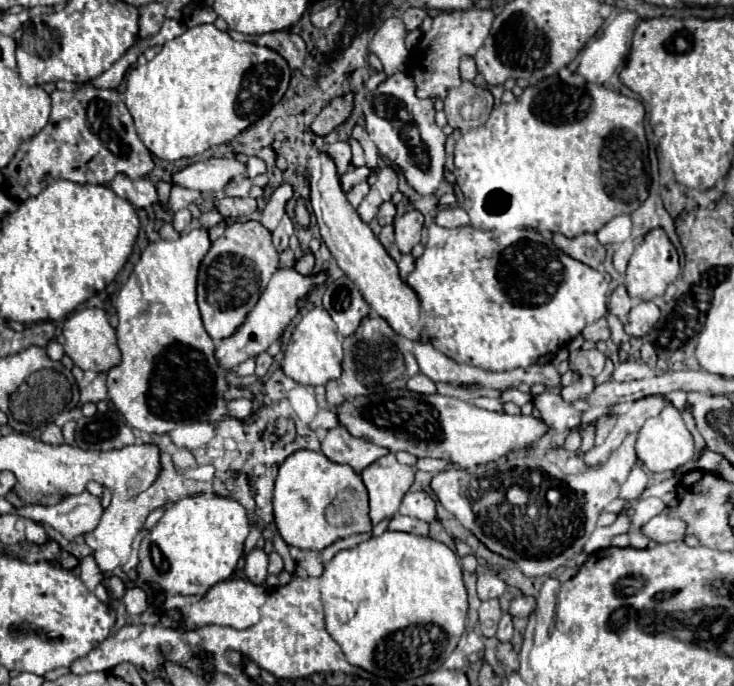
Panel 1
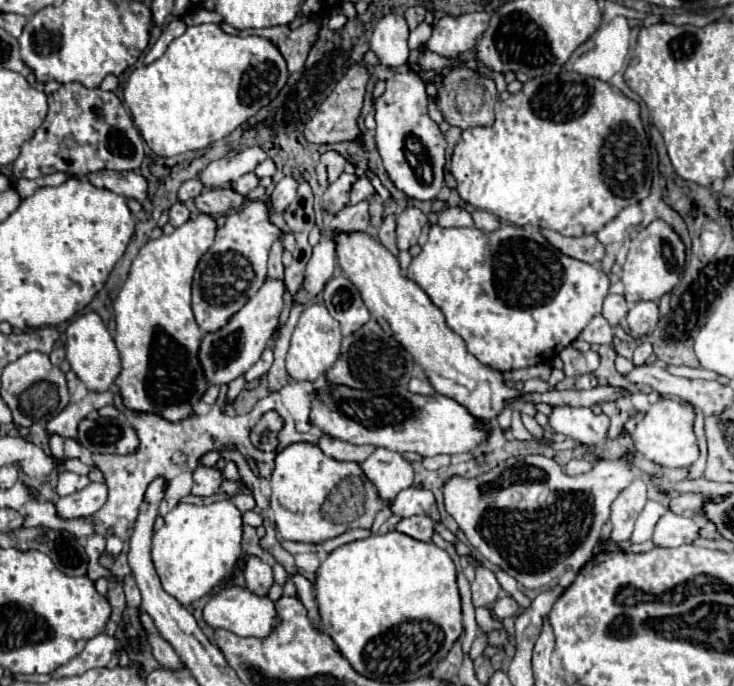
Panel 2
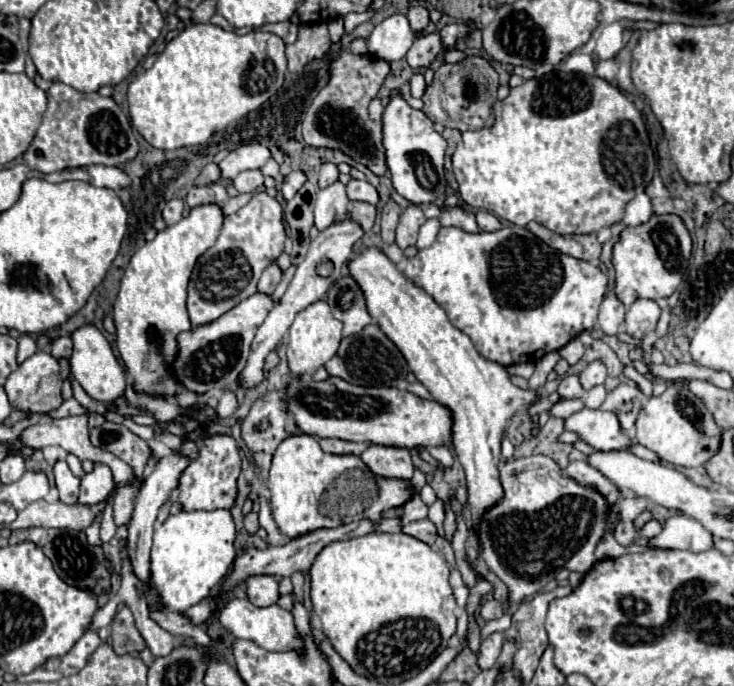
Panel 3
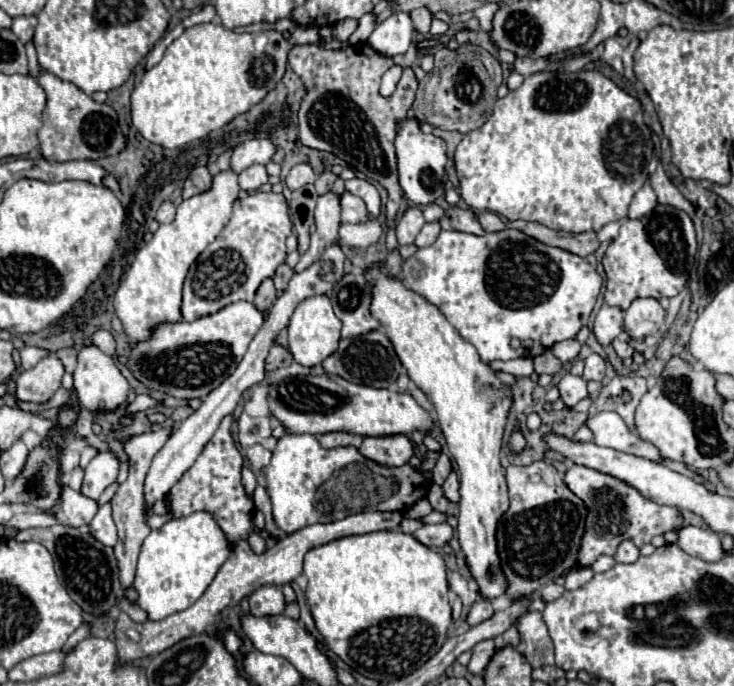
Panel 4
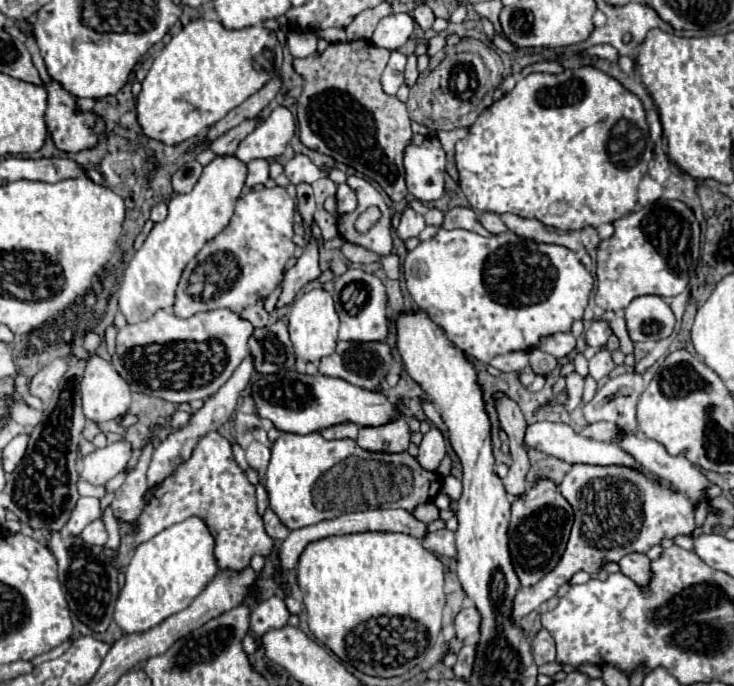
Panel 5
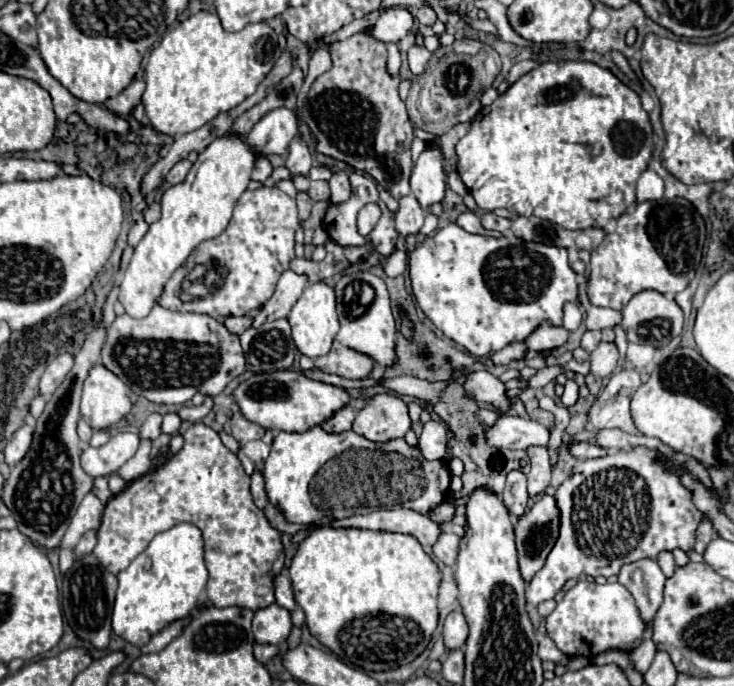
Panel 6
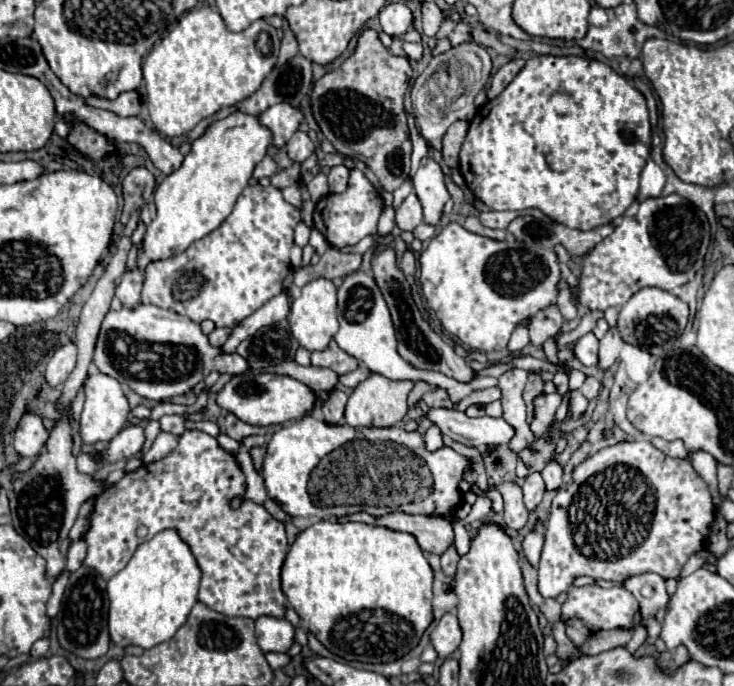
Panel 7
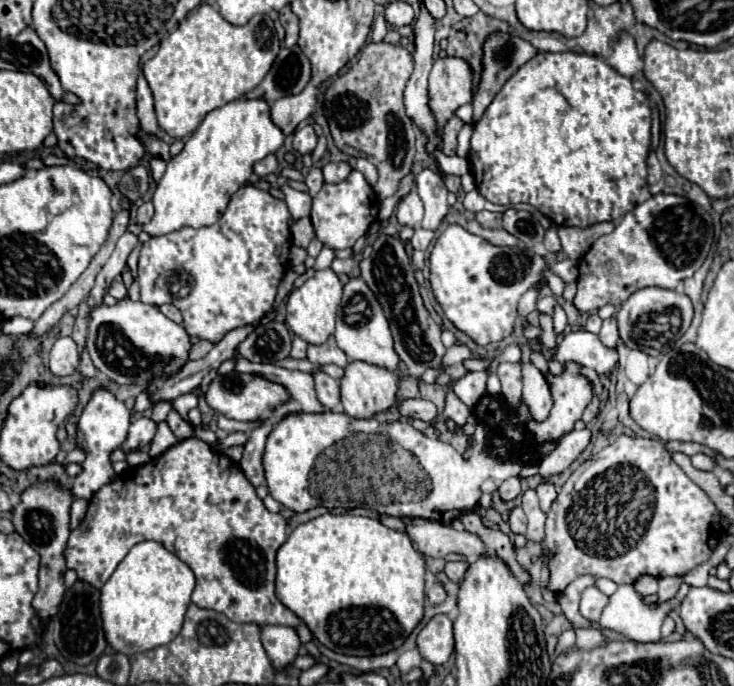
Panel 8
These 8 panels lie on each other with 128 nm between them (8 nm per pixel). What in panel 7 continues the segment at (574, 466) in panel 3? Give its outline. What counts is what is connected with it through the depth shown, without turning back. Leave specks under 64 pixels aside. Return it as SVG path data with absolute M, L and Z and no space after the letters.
M648 440L620 442L586 458L572 472L572 482L558 488L546 520L546 540L538 566L538 592L556 598L566 592L574 578L592 576L614 584L624 578L656 572L662 578L678 578L688 556L708 542L708 528L714 520L714 506L708 484L692 468L690 458L670 458Z

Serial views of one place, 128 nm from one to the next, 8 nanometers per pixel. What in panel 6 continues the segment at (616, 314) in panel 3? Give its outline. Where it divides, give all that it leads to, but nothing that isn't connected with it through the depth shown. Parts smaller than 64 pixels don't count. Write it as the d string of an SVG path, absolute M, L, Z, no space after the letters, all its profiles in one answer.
M586 330L584 336L582 336L582 344L580 346L586 352L592 352L600 342L602 342L602 332L600 330Z

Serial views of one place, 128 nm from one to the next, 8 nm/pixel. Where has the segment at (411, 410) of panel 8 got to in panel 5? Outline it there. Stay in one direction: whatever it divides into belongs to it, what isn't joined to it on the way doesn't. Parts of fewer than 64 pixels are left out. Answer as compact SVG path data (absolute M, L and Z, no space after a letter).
M536 422L536 424L530 424L528 430L526 430L526 438L524 438L524 444L528 448L534 448L534 450L540 450L548 456L554 456L554 458L560 458L568 464L592 464L592 466L628 466L632 470L640 470L644 474L648 474L648 478L652 478L652 482L660 484L662 478L656 478L656 474L644 470L644 466L640 466L628 452L624 452L622 448L618 448L616 444L612 442L598 442L598 440L590 440L590 438L584 438L576 432L572 432L570 426L566 424L554 424L554 422Z

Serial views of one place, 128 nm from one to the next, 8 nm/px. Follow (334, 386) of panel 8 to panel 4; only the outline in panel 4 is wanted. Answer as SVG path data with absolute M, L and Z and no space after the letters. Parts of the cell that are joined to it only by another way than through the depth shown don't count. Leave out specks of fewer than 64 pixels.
M332 432L332 434L322 434L318 436L320 446L324 448L340 448L340 446L354 446L360 448L362 444L362 436L354 436L354 434L346 434L346 432Z

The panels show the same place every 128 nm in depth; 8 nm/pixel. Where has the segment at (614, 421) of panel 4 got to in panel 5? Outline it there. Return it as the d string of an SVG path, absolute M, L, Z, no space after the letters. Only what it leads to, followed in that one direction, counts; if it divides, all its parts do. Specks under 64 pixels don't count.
M624 428L618 430L618 434L614 436L614 442L616 442L622 450L626 450L628 454L632 454L648 472L652 472L652 474L664 478L666 482L672 482L680 492L686 492L694 502L704 500L702 490L704 490L710 482L708 482L706 476L704 476L692 462L688 462L684 456L672 456L672 454L668 454L666 448L664 448L662 444L658 444L656 440L644 438L644 436L640 436L640 434L634 434L634 432L624 430Z

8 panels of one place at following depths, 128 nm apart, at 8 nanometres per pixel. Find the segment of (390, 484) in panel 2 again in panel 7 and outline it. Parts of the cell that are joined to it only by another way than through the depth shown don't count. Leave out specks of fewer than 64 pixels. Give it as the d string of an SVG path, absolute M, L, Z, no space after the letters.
M372 374L368 380L364 380L362 384L358 384L354 388L354 394L348 398L348 404L346 404L346 422L354 428L358 426L364 426L364 428L388 428L388 426L396 426L402 422L402 418L406 416L408 412L408 404L406 404L406 398L408 398L408 392L412 390L414 382L408 382L408 380L402 380L402 382L394 382L394 380L388 380L380 374Z

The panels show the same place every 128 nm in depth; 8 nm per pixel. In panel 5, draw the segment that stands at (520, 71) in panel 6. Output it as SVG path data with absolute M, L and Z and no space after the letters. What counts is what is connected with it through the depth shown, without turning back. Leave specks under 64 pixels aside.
M536 62L536 64L530 64L522 70L522 74L532 74L532 72L548 72L548 74L560 74L564 72L564 66L558 64L558 62Z

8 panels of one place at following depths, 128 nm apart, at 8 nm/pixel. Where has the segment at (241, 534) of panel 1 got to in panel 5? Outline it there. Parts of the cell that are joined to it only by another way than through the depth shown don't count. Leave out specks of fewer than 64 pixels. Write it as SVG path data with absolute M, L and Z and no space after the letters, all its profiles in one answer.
M188 518L174 524L148 542L142 542L126 566L126 586L118 598L114 620L126 632L144 632L168 616L184 610L216 576L216 540L202 518Z

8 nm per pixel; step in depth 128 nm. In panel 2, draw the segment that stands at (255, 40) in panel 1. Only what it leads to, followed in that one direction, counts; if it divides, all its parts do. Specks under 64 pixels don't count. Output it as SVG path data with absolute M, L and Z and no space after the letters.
M310 20L306 22L306 26L300 26L296 30L288 26L274 26L274 28L264 28L264 30L244 30L240 32L240 36L258 34L274 42L280 54L284 56L284 60L288 62L288 71L292 74L303 70L310 46L316 40L316 32L318 32L318 24Z

